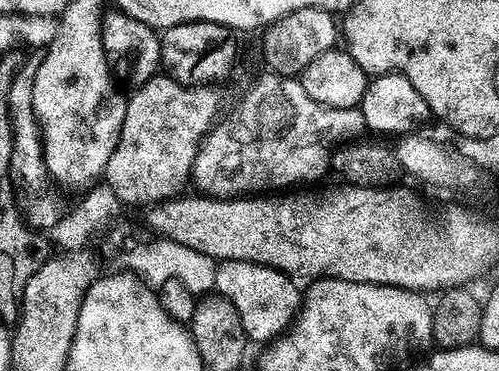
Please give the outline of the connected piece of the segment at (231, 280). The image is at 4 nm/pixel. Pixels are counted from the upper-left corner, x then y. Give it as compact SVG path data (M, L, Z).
M226 260L217 267L214 290L221 297L227 298L232 304L232 308L236 308L236 312L240 316L240 324L244 324L244 332L251 343L268 342L266 344L270 344L281 339L291 329L295 319L299 317L304 294L301 289L298 291L297 285L299 286L299 283L291 275L283 274L281 270L273 270L270 266L261 266L255 262Z

